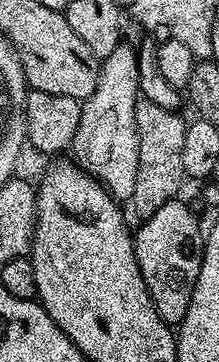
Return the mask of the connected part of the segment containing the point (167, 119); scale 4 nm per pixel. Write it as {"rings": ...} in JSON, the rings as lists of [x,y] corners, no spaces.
{"rings":[[[140,99],[135,108],[137,119],[137,135],[139,136],[139,166],[137,167],[137,183],[133,183],[133,195],[130,204],[146,219],[153,215],[165,203],[176,200],[179,184],[185,181],[181,151],[185,144],[185,131],[188,122],[179,118],[180,114],[172,109],[157,107],[157,103],[149,103]]]}

